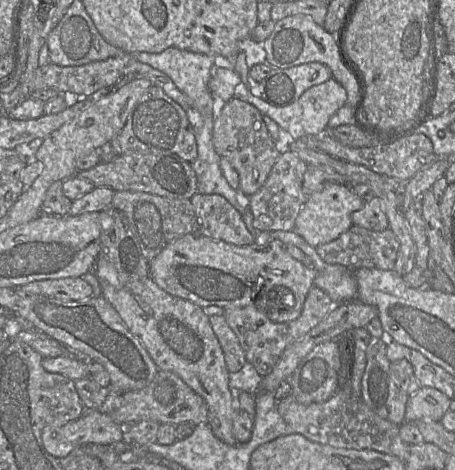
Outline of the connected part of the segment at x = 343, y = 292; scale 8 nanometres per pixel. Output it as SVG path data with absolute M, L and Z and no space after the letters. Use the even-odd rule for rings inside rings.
M295 230L261 232L254 242L264 244L277 239L283 244L292 244L302 250L311 260L317 275L314 285L323 290L334 304L348 302L357 298L357 280L354 269L341 264L326 263ZM269 233L269 234L268 234Z

